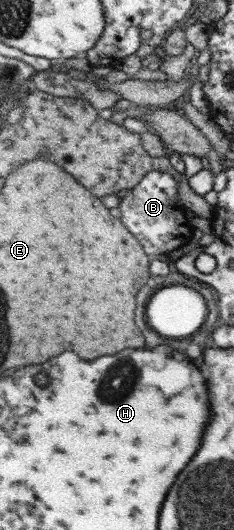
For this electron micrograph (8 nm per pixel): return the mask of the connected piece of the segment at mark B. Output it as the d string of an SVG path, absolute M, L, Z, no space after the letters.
M152 171L132 190L132 194L124 197L120 203L123 221L143 243L147 254L170 254L193 241L195 228L180 198L180 187L182 186L174 175Z

